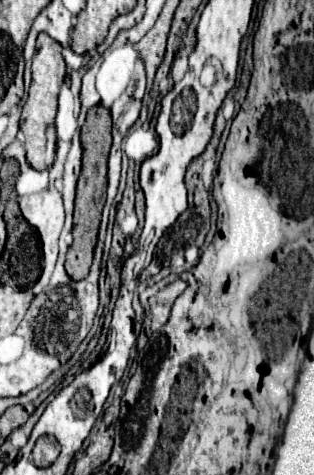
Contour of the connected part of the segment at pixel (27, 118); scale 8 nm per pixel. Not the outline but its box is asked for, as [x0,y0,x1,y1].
[20,33,66,171]

